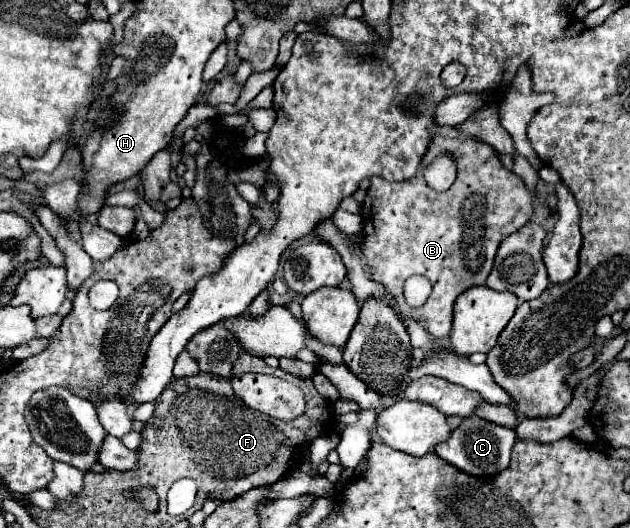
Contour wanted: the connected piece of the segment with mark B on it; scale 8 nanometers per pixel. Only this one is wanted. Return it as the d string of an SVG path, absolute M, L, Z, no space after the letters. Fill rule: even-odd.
M434 126L434 138L426 154L422 156L418 174L414 174L414 178L404 180L404 182L388 182L378 176L370 178L370 188L362 202L362 226L364 228L362 228L360 250L362 250L362 256L366 258L370 276L376 278L376 282L382 282L390 290L390 294L394 294L394 298L398 300L404 298L402 284L408 276L422 274L432 282L432 294L422 308L414 310L404 304L402 310L404 314L410 314L410 318L418 318L424 330L428 330L434 338L446 338L450 334L454 300L464 290L486 284L486 278L492 270L492 262L494 262L500 242L512 232L520 230L530 220L532 204L534 204L534 194L524 186L520 176L516 176L514 172L502 166L498 152L490 144L478 138L466 136L450 126ZM444 152L454 156L458 164L458 178L450 190L436 192L428 188L422 174L426 166Z

